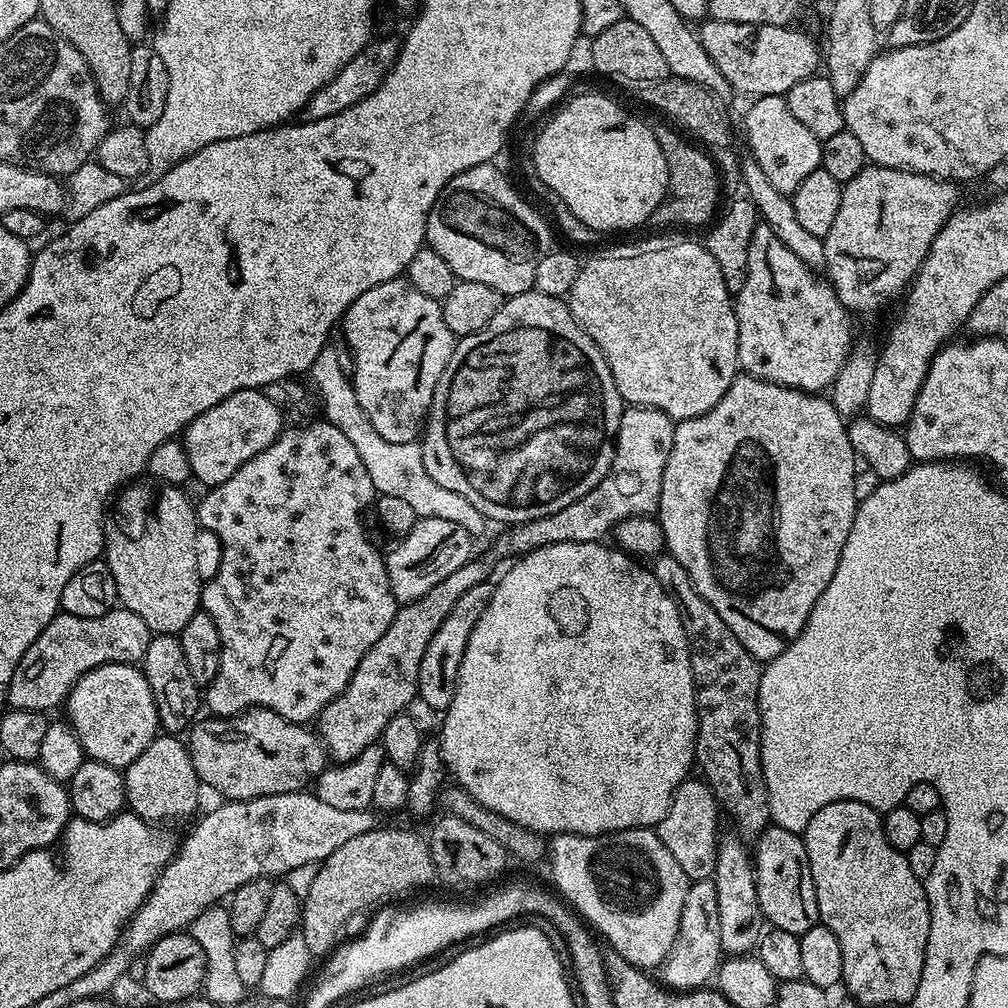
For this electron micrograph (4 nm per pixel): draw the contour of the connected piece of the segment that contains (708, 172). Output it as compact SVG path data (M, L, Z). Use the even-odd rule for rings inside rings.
M664 124L655 125L654 131L658 146L662 146L662 154L666 158L668 194L656 208L651 223L707 225L717 215L716 203L720 200L720 180L716 177L716 168L712 165L711 158L704 153L707 151L703 147L685 138L675 127Z

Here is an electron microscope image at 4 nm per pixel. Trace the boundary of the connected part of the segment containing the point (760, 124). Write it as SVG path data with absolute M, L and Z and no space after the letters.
M762 96L753 99L749 104L752 105L744 116L744 128L748 131L748 144L752 147L749 148L750 155L756 159L758 166L762 166L762 171L766 173L766 178L770 178L771 184L782 190L782 194L791 196L798 190L798 186L802 186L802 182L806 182L807 176L814 174L814 170L821 167L822 142L814 138L814 134L810 134L810 130L806 130L806 126L802 126L802 122L794 118L794 114L790 114L790 106L784 96Z

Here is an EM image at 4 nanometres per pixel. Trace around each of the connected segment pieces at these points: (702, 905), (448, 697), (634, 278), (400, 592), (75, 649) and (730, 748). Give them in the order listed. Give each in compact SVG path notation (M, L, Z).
M712 879L691 881L686 902L682 906L682 918L676 941L662 965L663 983L678 992L690 992L693 988L705 987L715 977L716 969L721 963L722 949L718 930L716 887Z
M485 582L478 586L470 586L462 598L446 614L442 626L438 626L438 634L430 638L430 646L426 646L426 654L422 654L422 666L418 666L418 682L416 690L419 703L424 703L426 707L433 708L437 714L448 711L450 702L454 702L454 690L458 682L458 666L462 666L462 654L466 654L466 642L470 642L470 633L474 631L474 626L478 626L478 618L482 618L482 610L492 597L493 585Z
M684 240L681 244L670 245L669 248L654 248L650 252L636 252L633 256L592 256L589 260L585 259L580 265L580 273L574 281L574 286L567 294L566 303L574 319L583 326L586 334L590 334L590 338L606 358L610 366L610 374L614 378L614 386L618 386L618 394L625 405L657 408L674 422L689 420L706 414L706 410L718 406L722 394L726 394L726 390L730 390L730 386L736 381L740 359L734 296L728 291L726 282L722 278L722 270L718 270L718 262L714 262L714 258L703 243L694 244Z
M420 518L410 534L399 537L393 544L396 545L392 553L387 553L384 565L390 578L390 590L397 605L402 605L422 598L426 590L438 586L442 578L447 578L462 567L473 555L474 537L462 526L446 522L446 518Z
M122 606L110 609L102 618L78 618L67 614L57 614L42 630L42 634L22 654L18 666L14 670L14 678L10 678L8 687L7 703L14 708L22 710L34 710L35 712L47 713L48 708L56 708L65 703L68 698L68 689L82 678L92 668L97 668L103 664L134 664L139 665L146 654L146 646L150 646L154 633L148 629L146 622L138 618L130 610Z
M661 554L651 561L650 571L654 574L654 578L658 578L658 582L662 586L662 590L666 590L666 594L670 594L670 598L678 606L678 614L682 618L682 630L686 634L686 642L691 650L690 654L690 670L692 677L696 683L696 758L694 761L697 769L701 768L703 779L706 781L712 793L716 796L716 803L720 805L725 813L732 815L735 831L741 837L751 838L759 837L765 828L772 824L772 815L770 814L770 794L766 786L766 778L762 774L762 758L760 757L760 703L758 702L758 686L760 685L760 674L762 671L761 661L755 660L753 656L746 650L746 646L742 646L742 642L738 642L738 638L734 638L734 630L730 630L730 626L726 626L726 622L722 622L722 618L718 618L718 610L714 610L714 606L710 606L710 602L706 602L706 598L702 598L702 594L698 594L698 590L690 582L690 574L686 574L686 566L682 566L682 562L678 562L678 558L674 558L671 554Z

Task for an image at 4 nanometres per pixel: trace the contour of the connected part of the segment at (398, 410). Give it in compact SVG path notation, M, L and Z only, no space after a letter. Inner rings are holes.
M397 278L390 282L382 282L382 286L374 286L370 290L366 290L366 294L358 294L356 301L352 303L351 306L348 307L348 311L344 313L342 321L342 329L343 328L344 340L352 347L352 352L356 355L356 361L350 364L352 385L358 394L358 406L362 406L366 418L370 418L370 426L374 426L374 430L378 430L378 434L382 434L382 438L386 438L386 442L410 444L419 441L426 427L428 410L432 407L434 390L438 386L438 382L450 362L454 347L454 337L452 331L450 331L444 321L444 309L441 301L435 300L434 298L426 298L426 294L421 294L418 290L414 290L414 286L406 278Z

